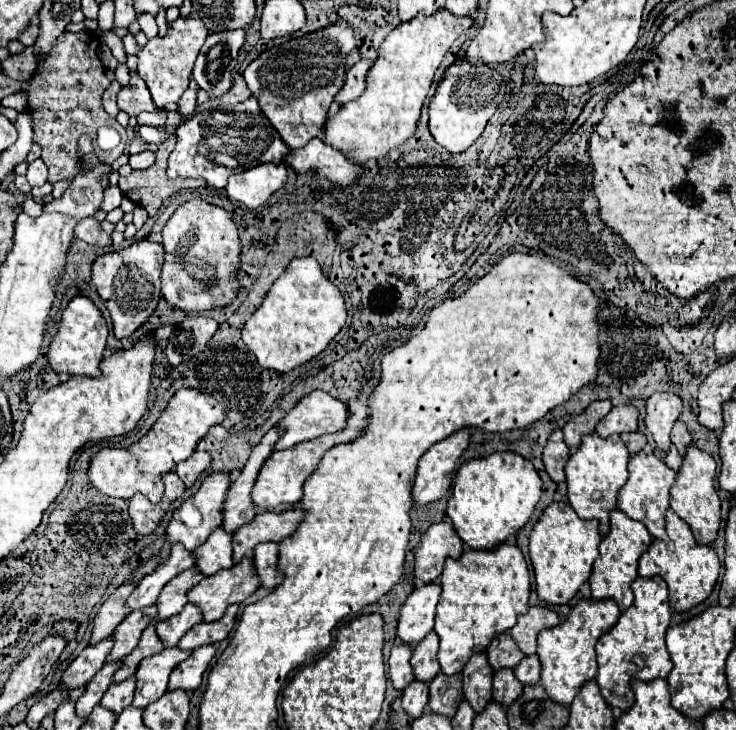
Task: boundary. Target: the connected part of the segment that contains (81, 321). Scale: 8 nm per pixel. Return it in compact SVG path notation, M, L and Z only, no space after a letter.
M74 296L62 314L60 330L54 336L48 350L52 370L70 376L100 376L100 360L106 350L106 338L108 338L106 318L96 308L96 304L88 296Z

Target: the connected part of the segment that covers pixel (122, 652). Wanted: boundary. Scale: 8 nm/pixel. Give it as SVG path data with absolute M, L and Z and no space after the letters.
M148 606L148 608L142 608L142 610L130 612L130 616L124 618L124 622L120 622L118 628L116 628L116 632L112 634L114 648L108 654L106 662L122 660L124 656L128 656L136 648L136 644L138 644L138 640L142 636L142 630L150 624L150 620L154 616L156 616L156 608L154 606Z

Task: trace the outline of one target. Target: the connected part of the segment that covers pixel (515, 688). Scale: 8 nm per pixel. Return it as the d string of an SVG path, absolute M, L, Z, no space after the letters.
M502 668L500 672L494 672L494 686L492 686L492 700L500 702L504 708L510 706L522 692L520 680L516 680L514 672L510 668Z

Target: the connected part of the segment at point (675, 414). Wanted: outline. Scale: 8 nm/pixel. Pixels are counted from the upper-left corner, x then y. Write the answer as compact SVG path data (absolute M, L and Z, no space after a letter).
M654 392L646 404L646 426L652 432L660 450L670 448L670 430L672 424L680 418L682 400L670 392Z

